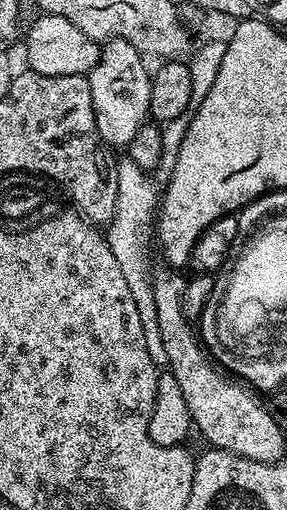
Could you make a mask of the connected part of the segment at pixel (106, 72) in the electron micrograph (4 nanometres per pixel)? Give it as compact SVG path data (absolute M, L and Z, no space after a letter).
M108 39L101 46L101 55L87 75L91 84L91 100L95 108L95 120L99 136L106 147L128 147L129 141L139 132L139 128L149 118L151 104L150 67L145 67L143 55L127 40Z

